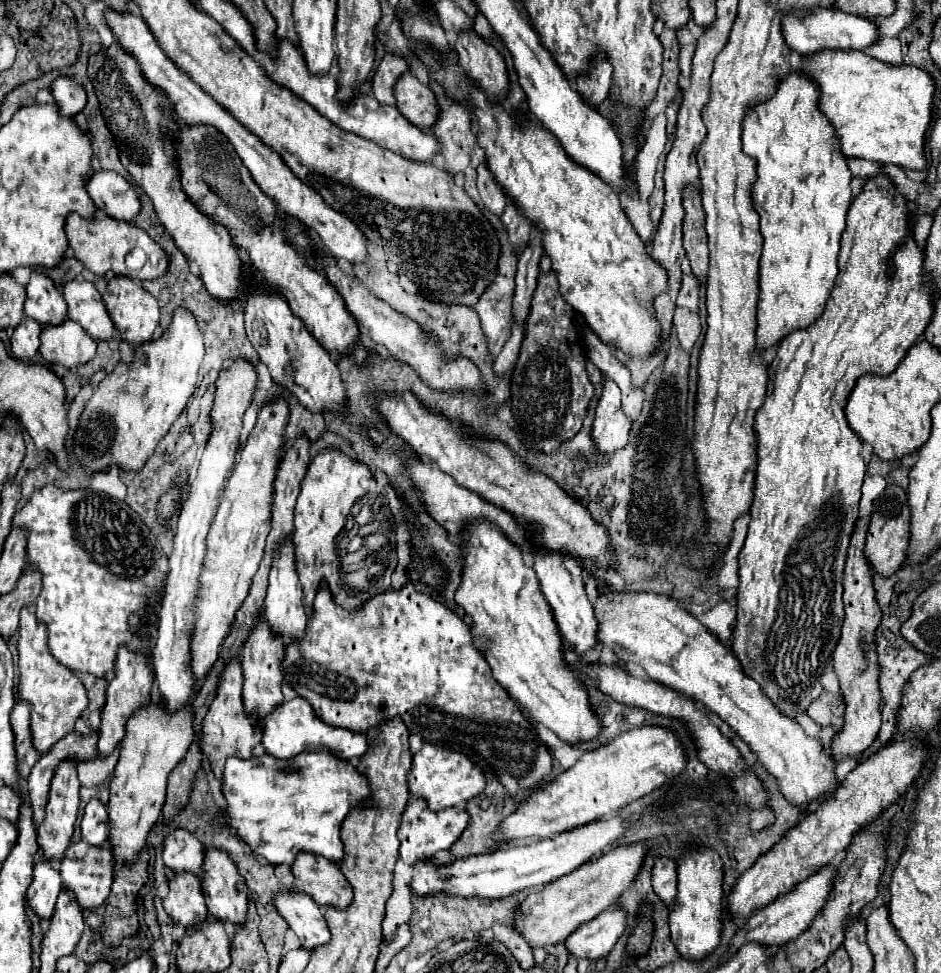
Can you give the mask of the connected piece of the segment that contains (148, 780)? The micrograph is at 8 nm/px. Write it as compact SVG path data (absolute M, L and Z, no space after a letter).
M152 698L146 706L138 708L126 724L126 736L122 740L122 750L120 750L120 760L116 764L112 782L110 782L110 802L108 802L108 816L110 816L110 840L114 844L112 852L116 858L124 860L124 862L134 862L136 856L140 854L142 846L146 844L146 836L150 832L150 828L158 822L164 800L166 800L166 780L168 774L176 768L176 764L184 758L188 746L194 740L194 730L192 730L192 700L190 704L186 704L186 708L182 708L182 712L176 712L174 716L170 716L170 712L162 712L162 708L158 708L158 698Z

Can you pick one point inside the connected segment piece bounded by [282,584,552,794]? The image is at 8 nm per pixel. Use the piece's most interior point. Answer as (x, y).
(405, 654)

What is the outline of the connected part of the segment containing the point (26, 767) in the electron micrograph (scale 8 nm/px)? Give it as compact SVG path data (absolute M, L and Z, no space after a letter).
M32 744L28 746L18 746L16 748L18 750L18 774L22 776L22 778L28 778L28 774L30 774L30 768L34 766L34 762L40 758L38 756L38 752L34 754L34 748L32 748Z

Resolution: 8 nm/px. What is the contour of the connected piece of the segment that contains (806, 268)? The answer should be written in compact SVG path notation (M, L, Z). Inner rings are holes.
M790 72L786 80L778 84L770 100L750 108L750 114L742 124L742 146L746 154L756 158L756 182L752 184L750 196L754 210L760 216L760 234L764 238L756 316L756 350L762 352L786 338L788 332L810 326L816 316L824 312L826 300L830 298L834 280L838 276L836 262L840 252L840 236L844 232L846 214L852 204L852 174L846 166L846 156L840 152L834 128L818 110L818 86L798 72Z

